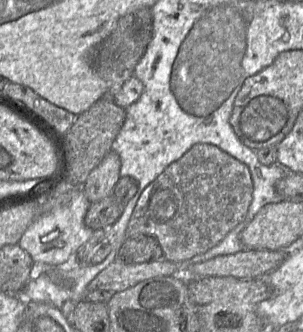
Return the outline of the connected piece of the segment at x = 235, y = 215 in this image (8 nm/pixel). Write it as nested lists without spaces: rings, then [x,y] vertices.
[[[196,144],[180,159],[171,163],[140,194],[126,230],[126,238],[135,234],[158,240],[164,258],[178,265],[186,263],[217,245],[246,216],[253,197],[253,180],[249,168],[212,144]]]

